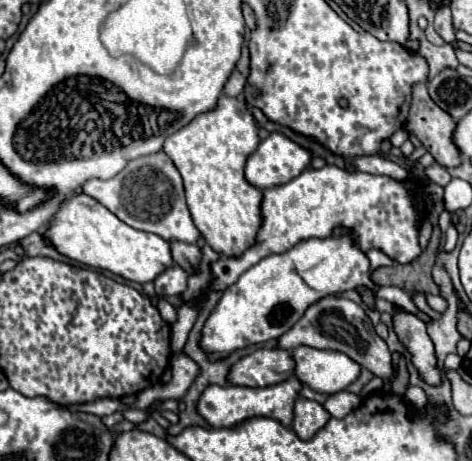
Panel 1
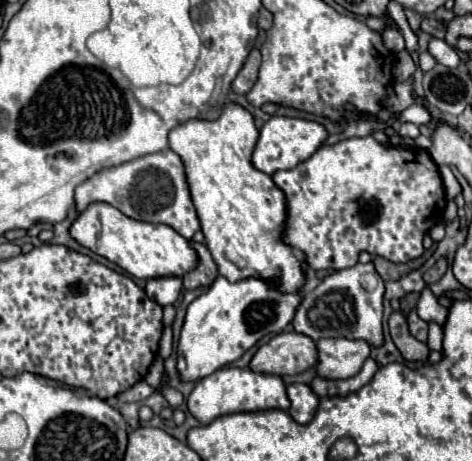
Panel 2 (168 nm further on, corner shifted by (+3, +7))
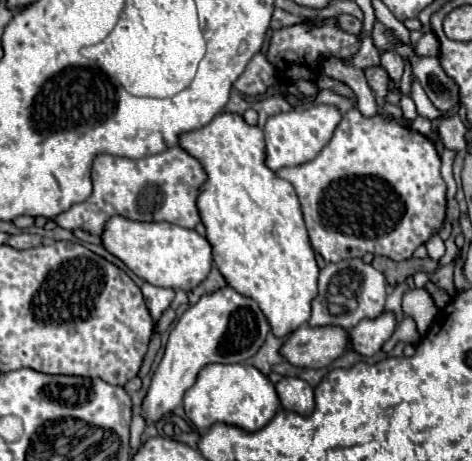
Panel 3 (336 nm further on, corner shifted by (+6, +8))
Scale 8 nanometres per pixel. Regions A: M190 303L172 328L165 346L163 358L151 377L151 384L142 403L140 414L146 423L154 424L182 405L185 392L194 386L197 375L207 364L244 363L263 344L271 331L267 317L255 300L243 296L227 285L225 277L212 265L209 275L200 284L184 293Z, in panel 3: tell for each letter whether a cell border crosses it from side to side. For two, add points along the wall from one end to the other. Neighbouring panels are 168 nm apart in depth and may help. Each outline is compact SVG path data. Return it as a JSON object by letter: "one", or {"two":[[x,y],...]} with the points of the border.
{"A":{"two":[[226,285],[204,293],[194,303],[190,304]]}}

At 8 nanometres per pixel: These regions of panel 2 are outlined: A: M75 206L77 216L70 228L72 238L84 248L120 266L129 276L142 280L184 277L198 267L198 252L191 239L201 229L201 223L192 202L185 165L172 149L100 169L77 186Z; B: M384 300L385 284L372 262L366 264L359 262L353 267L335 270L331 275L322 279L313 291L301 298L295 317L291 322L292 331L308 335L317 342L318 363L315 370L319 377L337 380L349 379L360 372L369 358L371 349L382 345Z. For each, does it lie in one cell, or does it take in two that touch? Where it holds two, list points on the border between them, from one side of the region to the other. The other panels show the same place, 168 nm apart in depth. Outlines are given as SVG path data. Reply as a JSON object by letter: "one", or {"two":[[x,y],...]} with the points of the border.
{"A":{"two":[[77,214],[92,202],[107,202],[132,218],[168,224],[190,240]]},"B":{"two":[[316,341],[325,337],[360,337],[366,340],[372,348]]}}

